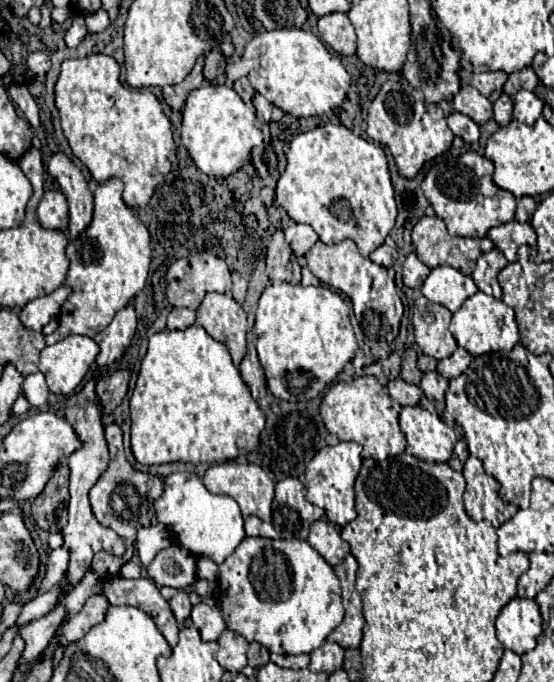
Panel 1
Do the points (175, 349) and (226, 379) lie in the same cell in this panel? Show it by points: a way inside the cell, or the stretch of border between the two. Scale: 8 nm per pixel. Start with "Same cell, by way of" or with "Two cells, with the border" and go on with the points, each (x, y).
Same cell, by way of (217, 376)

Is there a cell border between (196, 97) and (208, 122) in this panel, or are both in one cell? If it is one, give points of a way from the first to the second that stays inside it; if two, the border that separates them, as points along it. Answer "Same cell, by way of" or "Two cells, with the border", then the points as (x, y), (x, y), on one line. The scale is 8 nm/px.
Same cell, by way of (199, 111)

